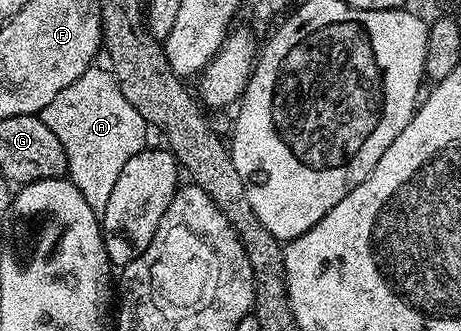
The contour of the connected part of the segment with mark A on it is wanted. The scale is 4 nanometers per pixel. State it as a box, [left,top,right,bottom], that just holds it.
[40,67,148,217]

